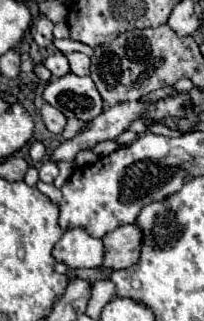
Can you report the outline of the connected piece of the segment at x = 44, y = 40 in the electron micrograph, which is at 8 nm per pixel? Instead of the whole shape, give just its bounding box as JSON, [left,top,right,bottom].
[33,18,53,48]

